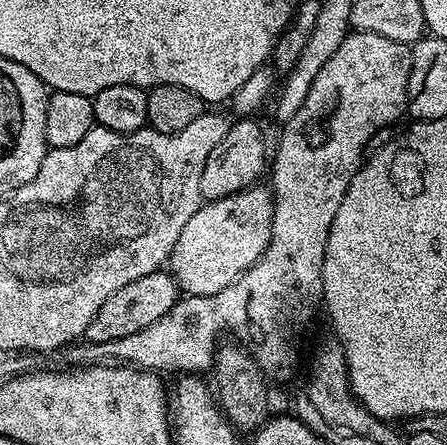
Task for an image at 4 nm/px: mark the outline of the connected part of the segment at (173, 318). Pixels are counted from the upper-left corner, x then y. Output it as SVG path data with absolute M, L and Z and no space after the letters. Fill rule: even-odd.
M351 31L348 32L346 39L341 43L341 47L337 47L337 51L333 51L333 55L329 58L329 63L325 63L325 67L321 67L321 71L317 71L317 79L313 79L313 87L309 87L309 95L305 95L305 103L301 103L301 111L297 111L297 115L293 115L293 119L289 119L282 126L283 134L279 137L279 146L275 149L275 157L273 153L273 160L269 165L269 177L271 173L271 181L269 180L269 188L273 194L273 223L271 224L271 238L269 239L269 243L267 244L266 251L261 255L261 259L257 259L257 263L253 263L253 267L249 267L245 272L238 277L233 283L229 283L229 287L225 287L225 291L217 291L217 295L205 295L204 297L189 297L186 295L180 296L179 301L173 308L169 311L165 311L165 315L161 315L161 319L157 319L157 323L152 323L150 327L145 327L145 331L136 331L134 335L125 335L125 339L113 339L113 343L97 343L96 345L92 345L90 343L75 343L70 346L66 350L67 353L67 361L66 364L71 367L82 367L85 365L101 365L104 363L126 363L128 365L136 365L138 369L149 369L152 371L164 371L163 369L180 369L178 372L183 375L203 375L214 366L215 364L215 351L217 346L220 344L221 338L219 336L222 335L223 332L232 333L234 340L236 342L242 343L246 348L250 349L255 362L258 363L260 369L263 370L264 374L268 378L274 379L274 377L287 377L291 372L295 369L295 364L299 361L299 340L303 337L303 332L307 329L307 324L310 323L311 320L315 317L315 312L320 312L321 302L323 300L323 260L325 259L325 247L327 246L327 240L329 239L329 231L333 227L333 218L337 215L337 207L341 207L341 199L345 199L345 191L349 191L349 183L353 179L353 175L357 170L359 170L359 166L363 164L365 160L365 154L368 152L367 144L369 143L370 136L373 135L375 131L379 131L381 128L385 128L387 126L394 126L396 124L395 120L400 116L401 118L404 116L405 110L407 108L407 88L409 87L409 71L411 70L411 51L410 48L406 44L398 42L394 39L387 39L384 35L377 35L371 33L362 33Z

